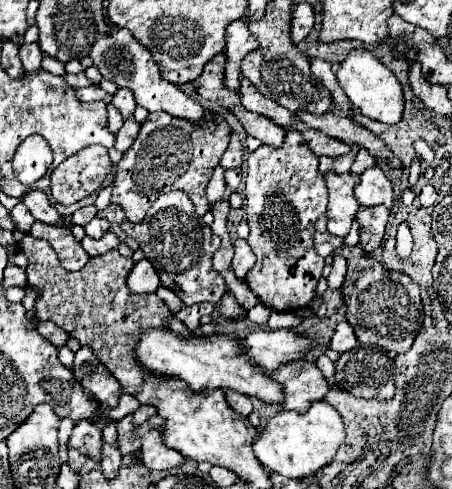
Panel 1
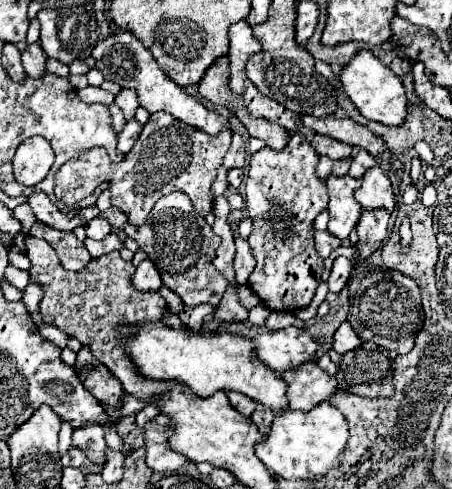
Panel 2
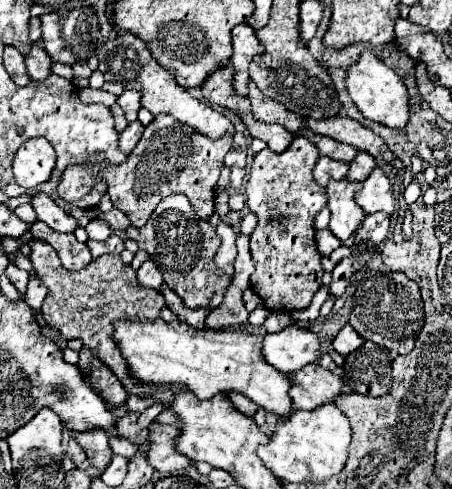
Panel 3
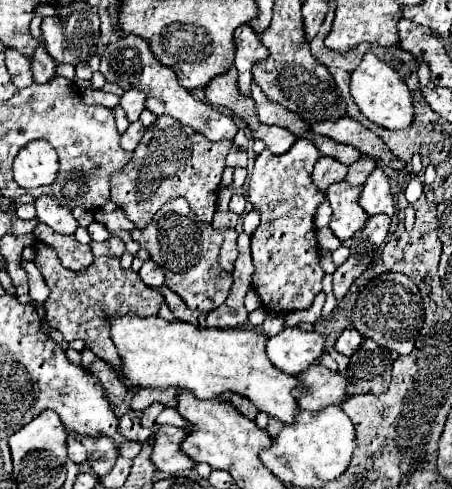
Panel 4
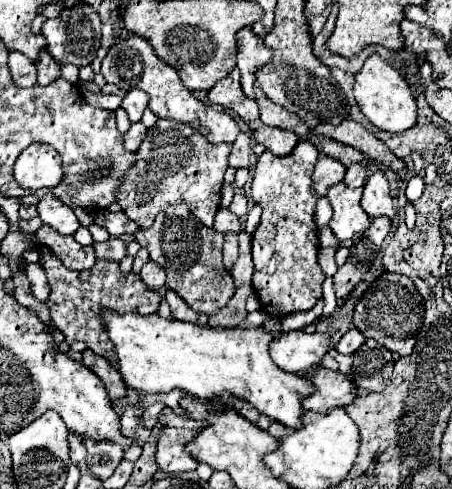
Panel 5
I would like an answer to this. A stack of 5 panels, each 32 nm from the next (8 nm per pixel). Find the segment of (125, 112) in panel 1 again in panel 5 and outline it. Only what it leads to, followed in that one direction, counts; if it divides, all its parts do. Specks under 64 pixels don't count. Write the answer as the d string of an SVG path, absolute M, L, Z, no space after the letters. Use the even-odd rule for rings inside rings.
M136 88L130 90L122 100L122 108L128 112L130 122L138 122L142 118L142 112L146 110L146 106L148 106L148 96Z

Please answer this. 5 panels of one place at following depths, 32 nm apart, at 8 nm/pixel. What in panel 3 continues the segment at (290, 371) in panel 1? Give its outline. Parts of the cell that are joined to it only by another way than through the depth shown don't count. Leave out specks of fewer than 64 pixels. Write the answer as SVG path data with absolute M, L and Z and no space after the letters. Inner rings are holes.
M306 364L300 372L286 374L292 380L290 398L296 410L314 410L332 402L342 392L340 376L324 370L320 364Z

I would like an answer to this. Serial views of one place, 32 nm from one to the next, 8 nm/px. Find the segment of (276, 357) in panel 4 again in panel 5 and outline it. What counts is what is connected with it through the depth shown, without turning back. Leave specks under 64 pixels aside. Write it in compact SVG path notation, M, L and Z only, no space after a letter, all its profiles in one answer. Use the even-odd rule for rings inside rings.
M292 330L274 338L268 352L274 364L284 372L306 374L310 368L318 366L322 356L328 352L328 340L328 334L306 334L304 330Z

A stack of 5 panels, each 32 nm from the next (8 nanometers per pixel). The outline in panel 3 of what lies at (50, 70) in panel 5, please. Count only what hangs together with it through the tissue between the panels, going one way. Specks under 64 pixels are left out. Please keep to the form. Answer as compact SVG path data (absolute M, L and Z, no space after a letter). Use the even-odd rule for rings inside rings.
M40 42L32 44L32 50L24 56L24 62L26 62L26 70L32 80L44 80L50 74L52 58L46 54Z

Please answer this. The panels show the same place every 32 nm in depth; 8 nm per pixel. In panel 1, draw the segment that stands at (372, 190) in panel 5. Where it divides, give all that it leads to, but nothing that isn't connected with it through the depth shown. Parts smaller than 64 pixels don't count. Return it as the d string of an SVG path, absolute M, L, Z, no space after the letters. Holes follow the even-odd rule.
M368 168L366 172L360 174L360 182L354 188L354 198L362 204L362 206L392 206L392 184L390 180L384 176L384 172L380 168Z

